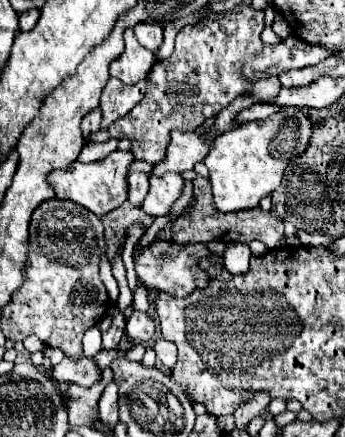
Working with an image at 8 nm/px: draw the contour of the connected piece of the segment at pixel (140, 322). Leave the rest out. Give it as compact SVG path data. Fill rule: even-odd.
M134 310L126 322L126 336L134 338L136 342L150 342L154 330L156 330L154 320L138 310Z

